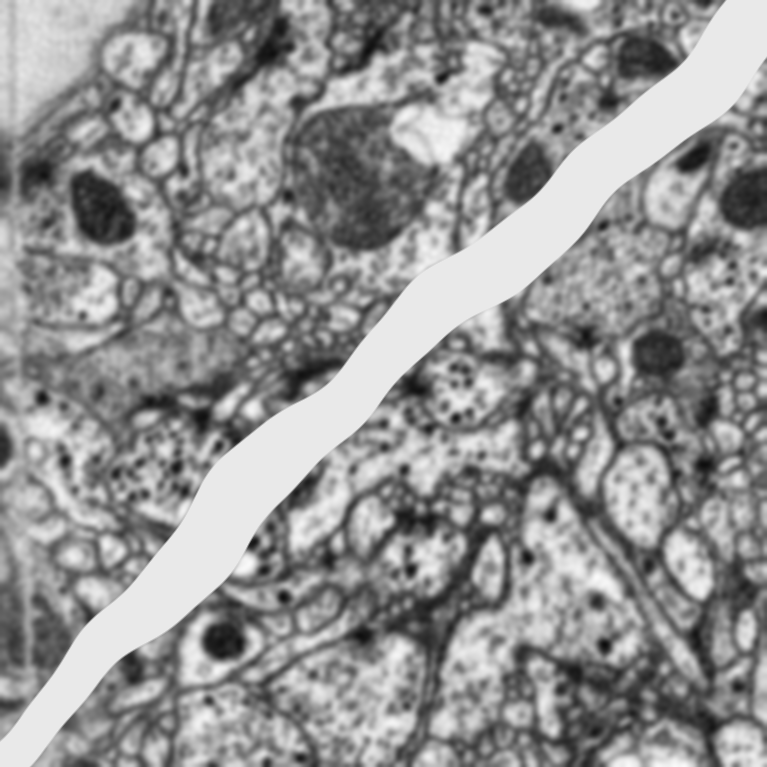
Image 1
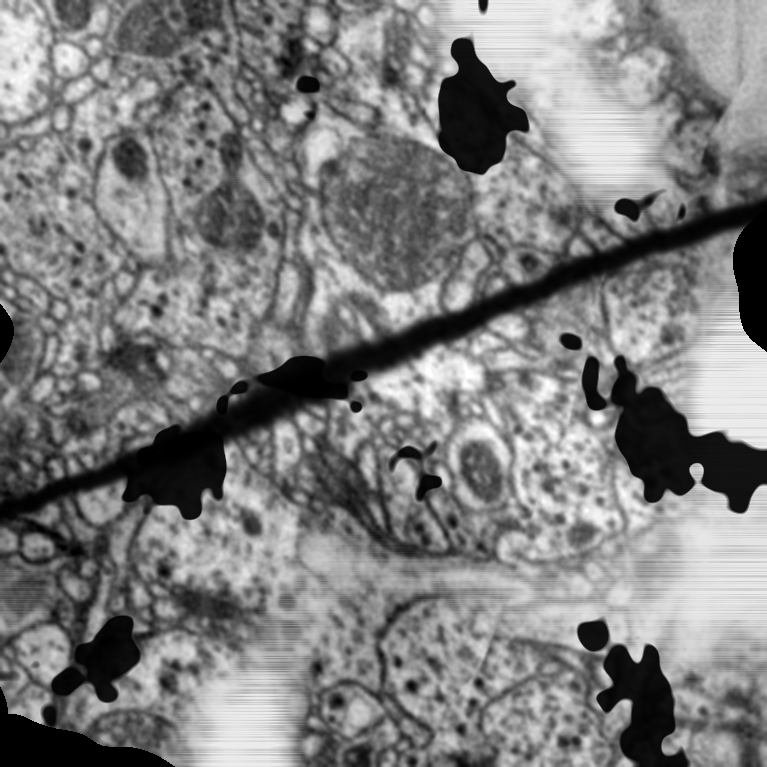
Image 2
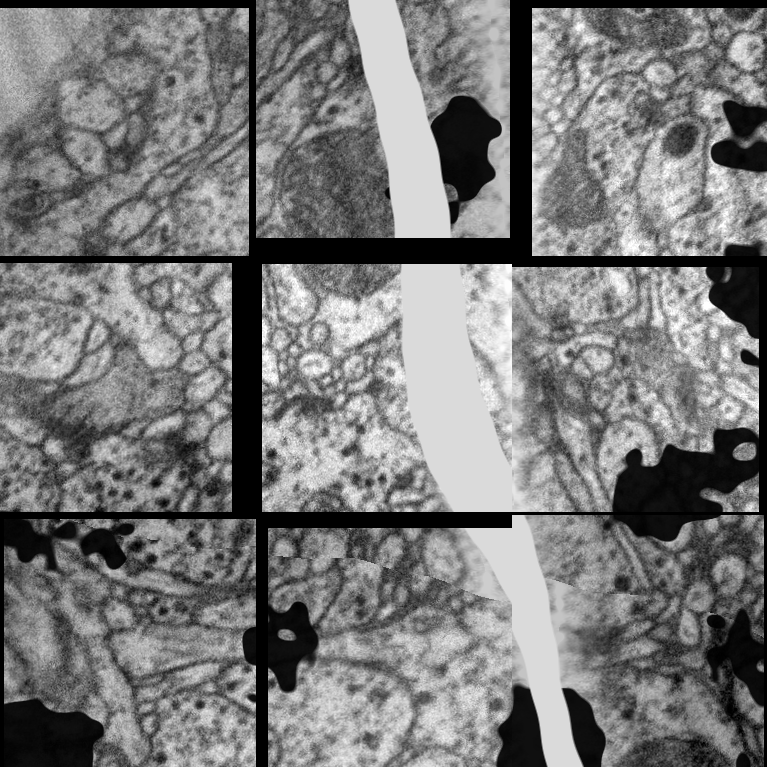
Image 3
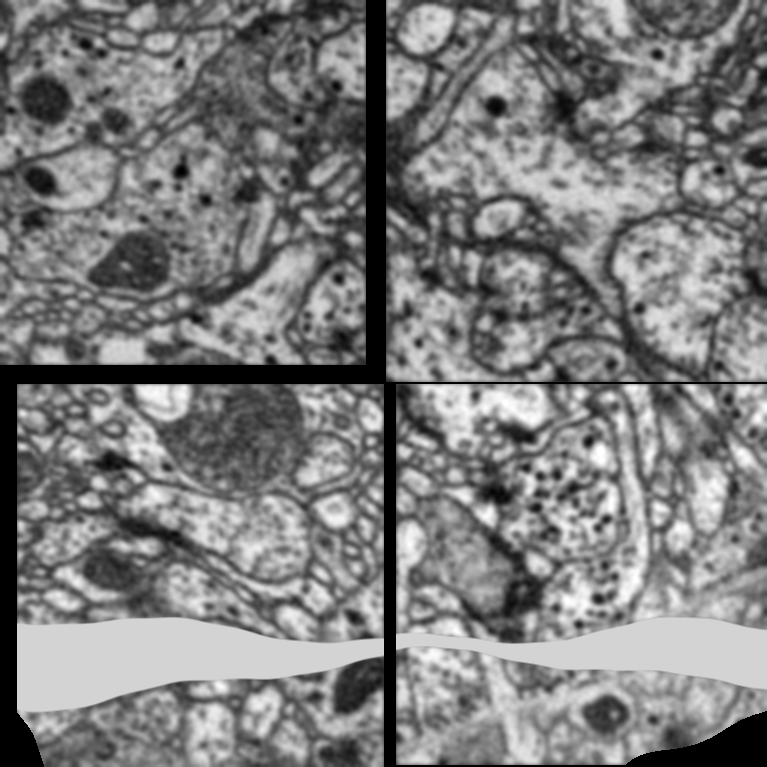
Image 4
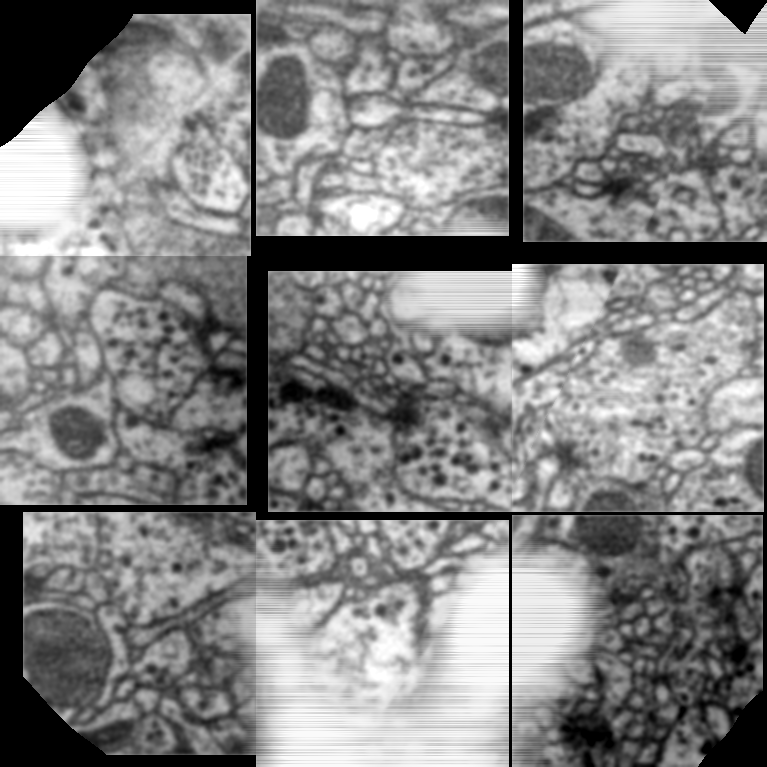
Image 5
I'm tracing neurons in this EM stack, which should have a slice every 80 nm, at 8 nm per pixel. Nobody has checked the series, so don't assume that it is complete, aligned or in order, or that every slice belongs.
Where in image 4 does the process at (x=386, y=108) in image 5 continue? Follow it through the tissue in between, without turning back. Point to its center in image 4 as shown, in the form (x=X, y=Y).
(x=304, y=625)

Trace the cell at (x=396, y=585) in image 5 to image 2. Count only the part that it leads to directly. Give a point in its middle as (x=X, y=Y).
(x=216, y=529)

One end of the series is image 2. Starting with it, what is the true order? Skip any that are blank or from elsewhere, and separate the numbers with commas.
2, 3, 4, 1, 5

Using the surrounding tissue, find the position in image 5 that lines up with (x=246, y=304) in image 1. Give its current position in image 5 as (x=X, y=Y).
(x=340, y=293)

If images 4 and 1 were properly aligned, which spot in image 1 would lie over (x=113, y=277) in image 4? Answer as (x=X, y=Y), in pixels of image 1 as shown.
(x=525, y=155)

